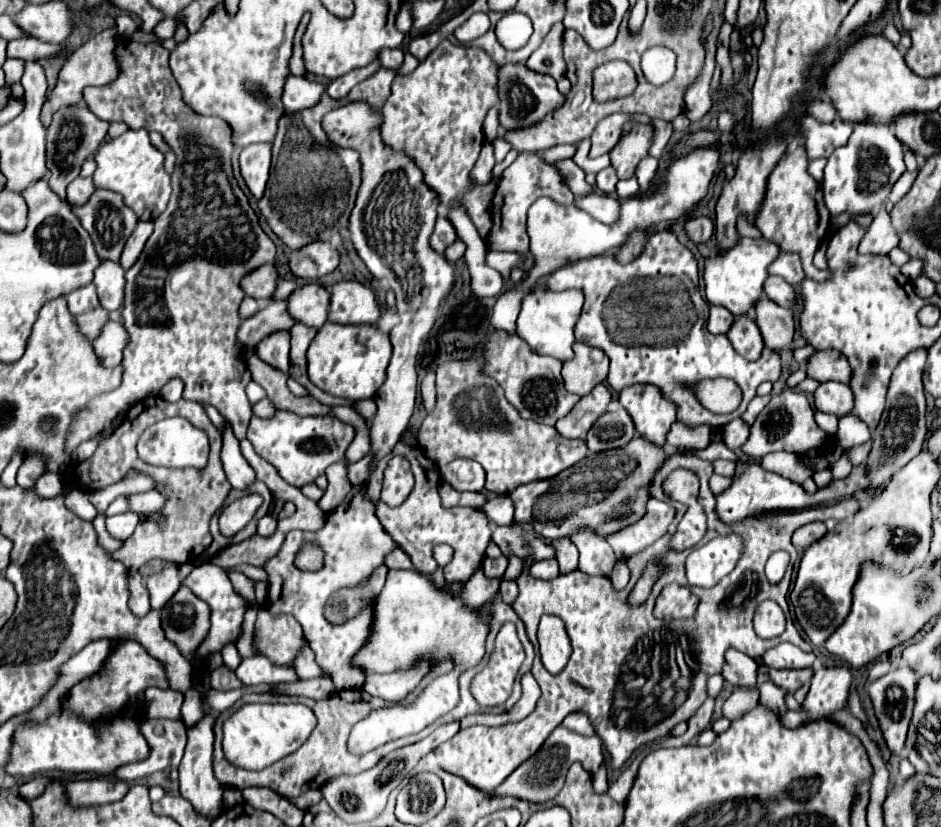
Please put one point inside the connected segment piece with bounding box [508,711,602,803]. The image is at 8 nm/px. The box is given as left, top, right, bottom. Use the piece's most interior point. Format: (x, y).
(539, 779)

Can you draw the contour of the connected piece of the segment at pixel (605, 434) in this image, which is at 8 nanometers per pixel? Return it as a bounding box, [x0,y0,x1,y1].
[586,409,636,453]

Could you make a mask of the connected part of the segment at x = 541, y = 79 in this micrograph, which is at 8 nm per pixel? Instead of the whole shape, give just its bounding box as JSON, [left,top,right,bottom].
[500,63,566,131]

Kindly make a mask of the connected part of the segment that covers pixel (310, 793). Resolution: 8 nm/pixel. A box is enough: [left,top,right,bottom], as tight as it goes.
[289,788,323,811]

